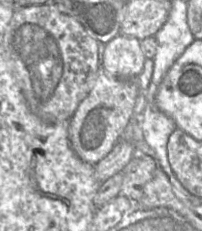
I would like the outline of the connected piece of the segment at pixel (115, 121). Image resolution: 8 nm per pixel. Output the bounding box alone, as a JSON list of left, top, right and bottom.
[68,64,140,164]

